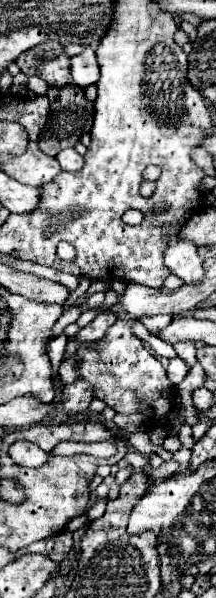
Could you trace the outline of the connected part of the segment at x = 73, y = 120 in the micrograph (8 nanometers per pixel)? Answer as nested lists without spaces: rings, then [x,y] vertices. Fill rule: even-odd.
[[[66,84],[62,88],[50,86],[48,88],[48,100],[50,100],[50,114],[48,120],[40,132],[38,146],[44,154],[56,156],[64,148],[72,148],[84,130],[92,130],[92,120],[94,120],[94,102],[90,102],[84,96],[84,90],[74,84]]]

